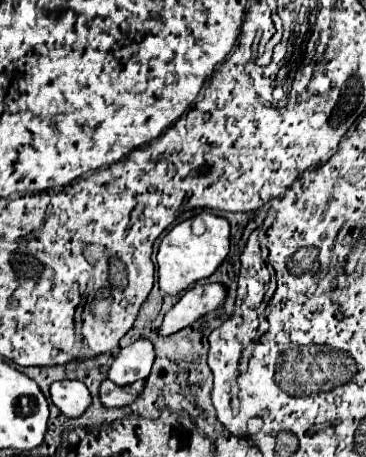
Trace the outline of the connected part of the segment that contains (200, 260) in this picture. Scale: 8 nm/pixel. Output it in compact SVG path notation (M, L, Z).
M208 213L206 221L206 231L196 237L190 231L190 219L174 225L162 239L156 255L156 265L158 265L158 287L160 291L168 295L176 295L184 289L188 289L192 283L210 277L220 263L226 259L230 251L230 223L224 217Z

